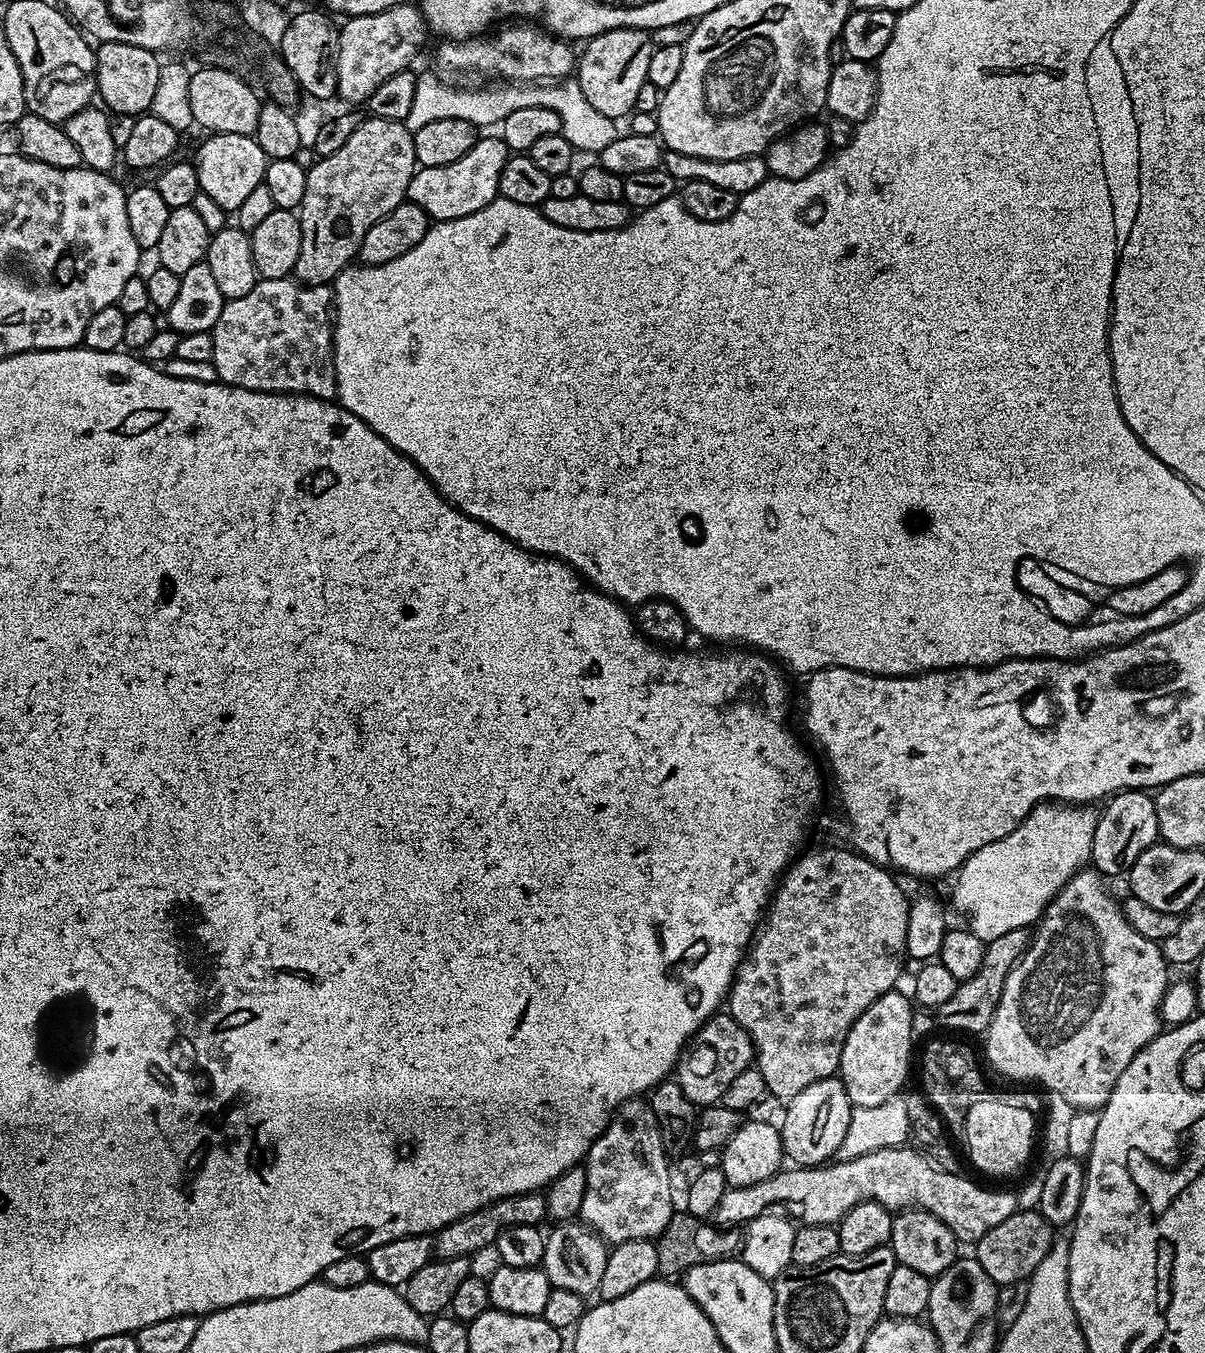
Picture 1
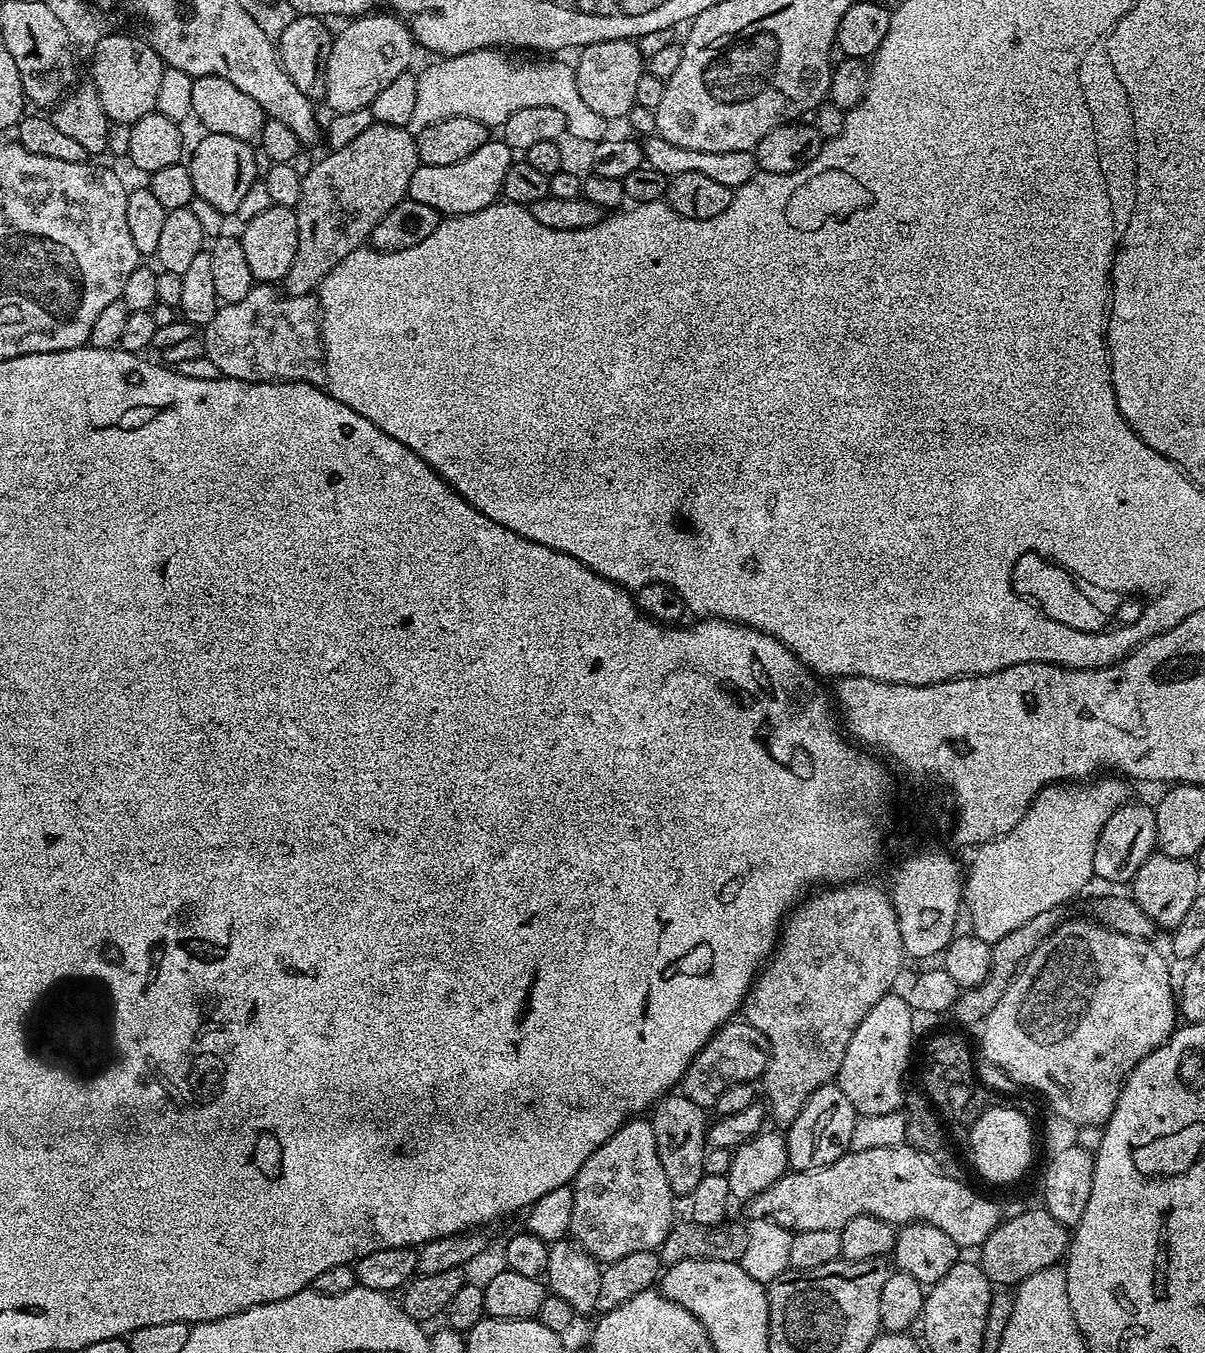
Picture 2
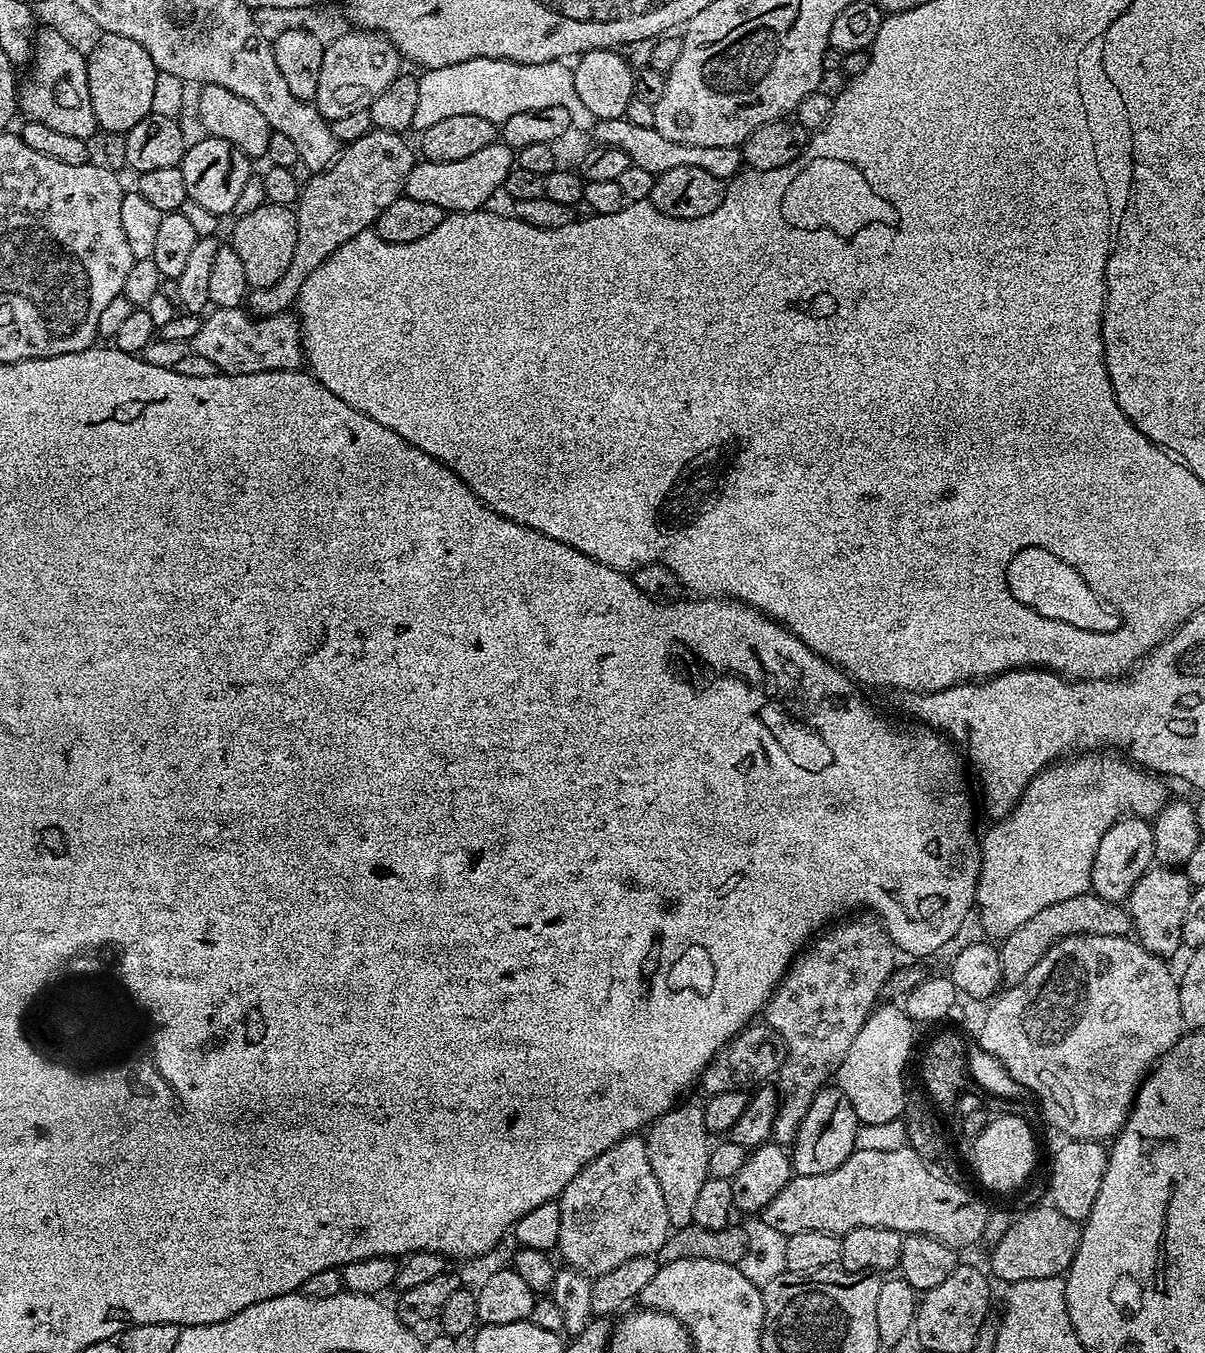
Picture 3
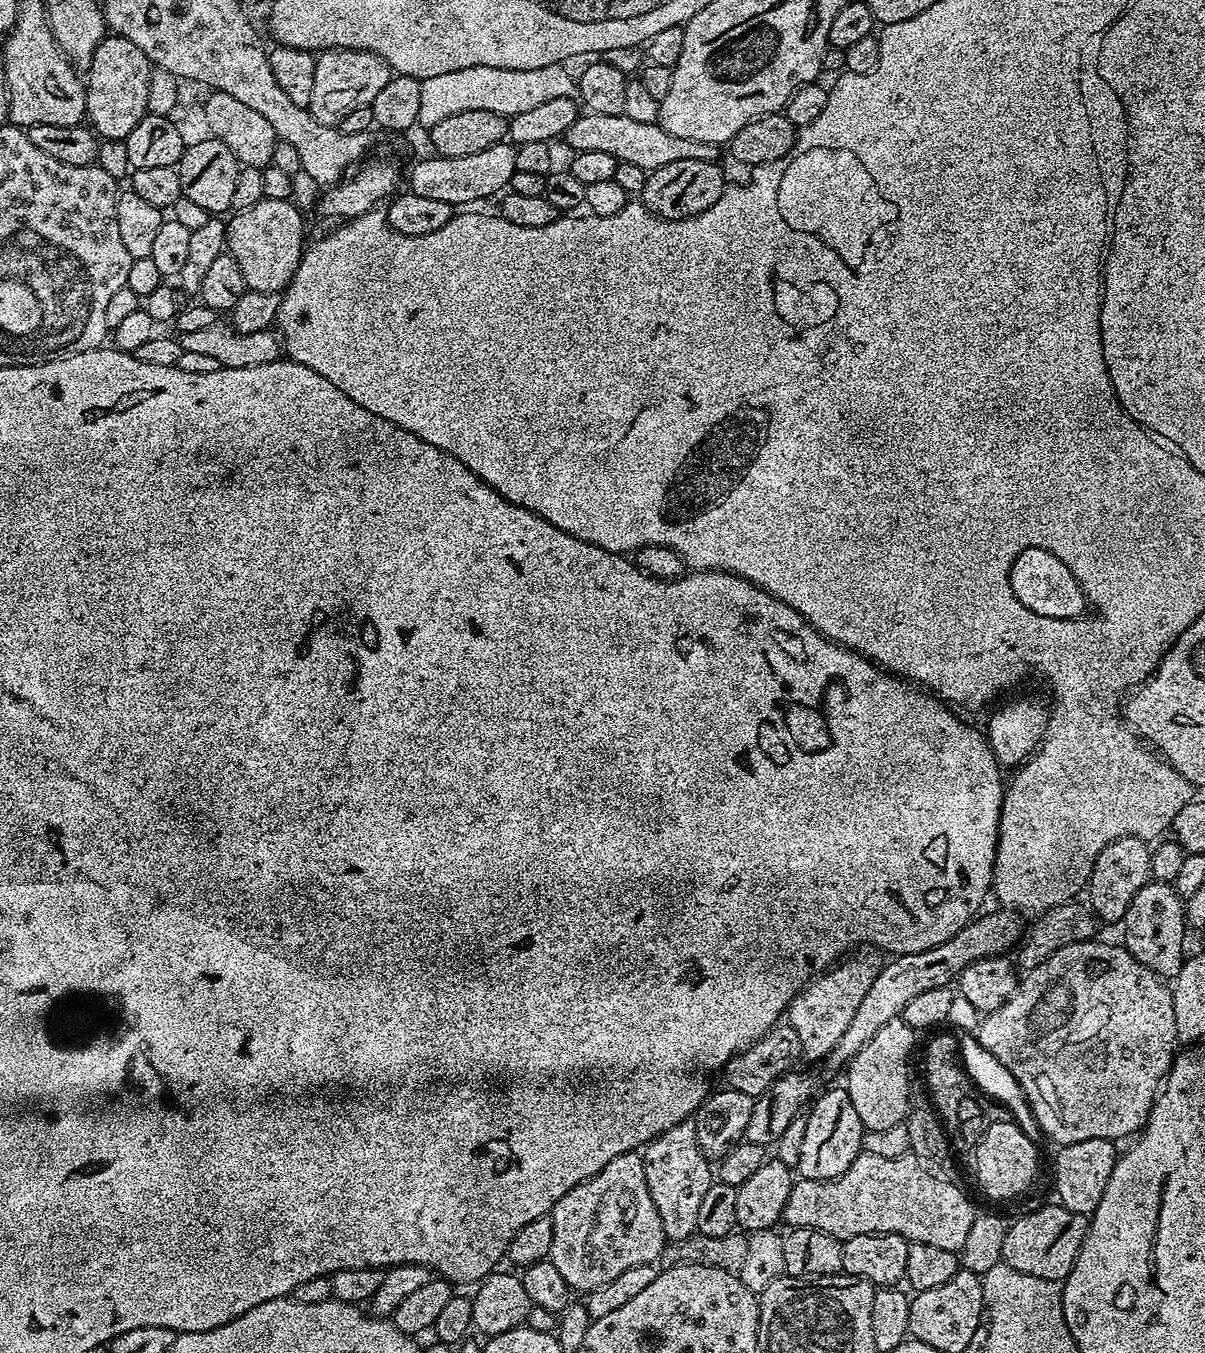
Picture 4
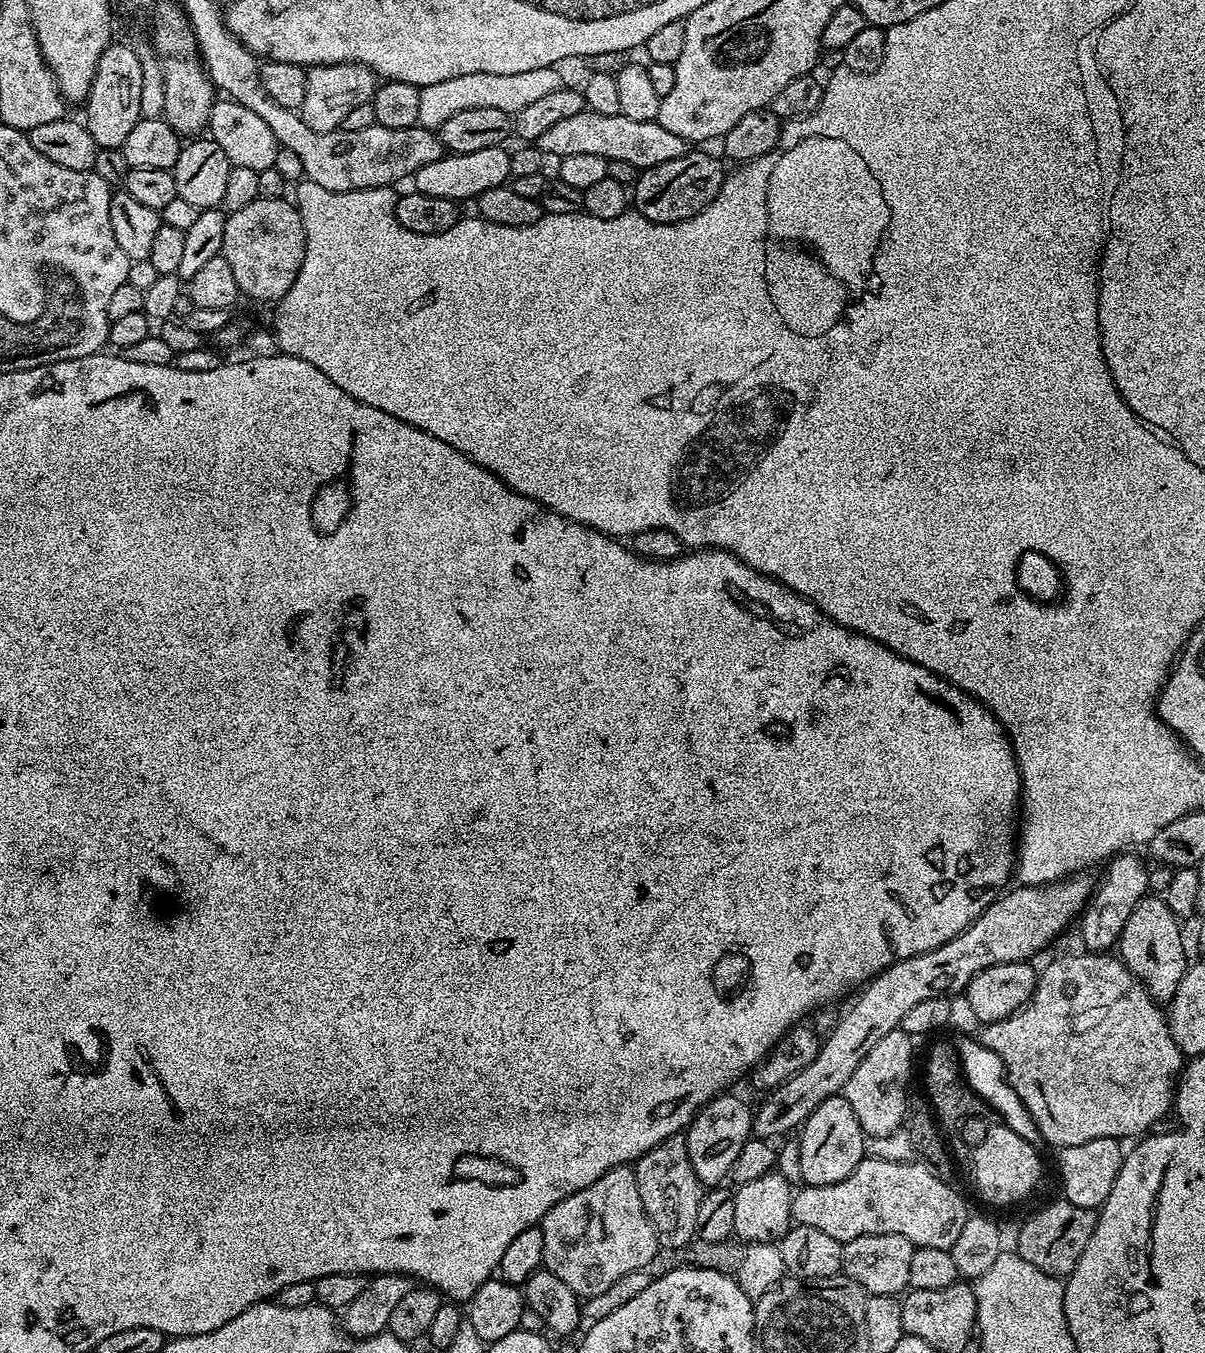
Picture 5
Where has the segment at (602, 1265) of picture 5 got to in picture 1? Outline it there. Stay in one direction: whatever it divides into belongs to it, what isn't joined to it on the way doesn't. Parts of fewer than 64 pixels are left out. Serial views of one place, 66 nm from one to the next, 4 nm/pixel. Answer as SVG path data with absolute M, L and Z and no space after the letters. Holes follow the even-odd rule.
M644 1098L628 1100L621 1104L608 1128L590 1146L582 1166L586 1170L586 1192L582 1198L579 1219L609 1245L615 1246L631 1240L651 1240L666 1230L671 1222L672 1172L668 1169L669 1149L664 1147L662 1130L649 1101Z

